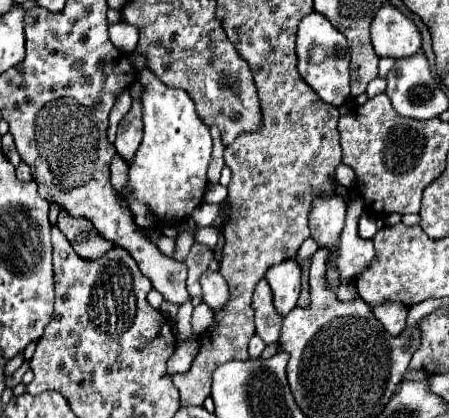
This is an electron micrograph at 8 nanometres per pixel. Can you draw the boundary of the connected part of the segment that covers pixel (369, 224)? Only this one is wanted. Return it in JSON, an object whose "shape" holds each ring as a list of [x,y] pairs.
{"shape":[[[363,211],[357,225],[359,225],[359,235],[361,235],[363,239],[373,239],[375,233],[383,227],[383,219],[379,219],[377,215],[373,215],[373,213],[369,213],[369,211]]]}

